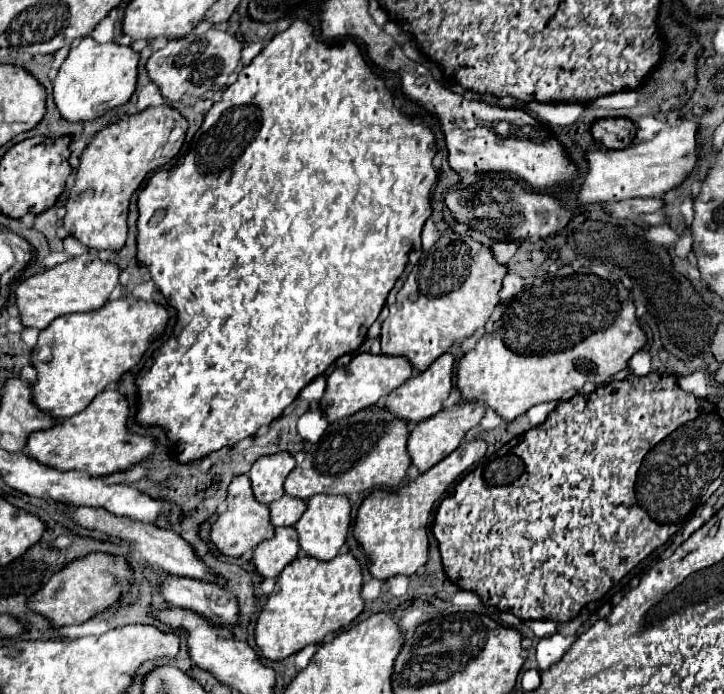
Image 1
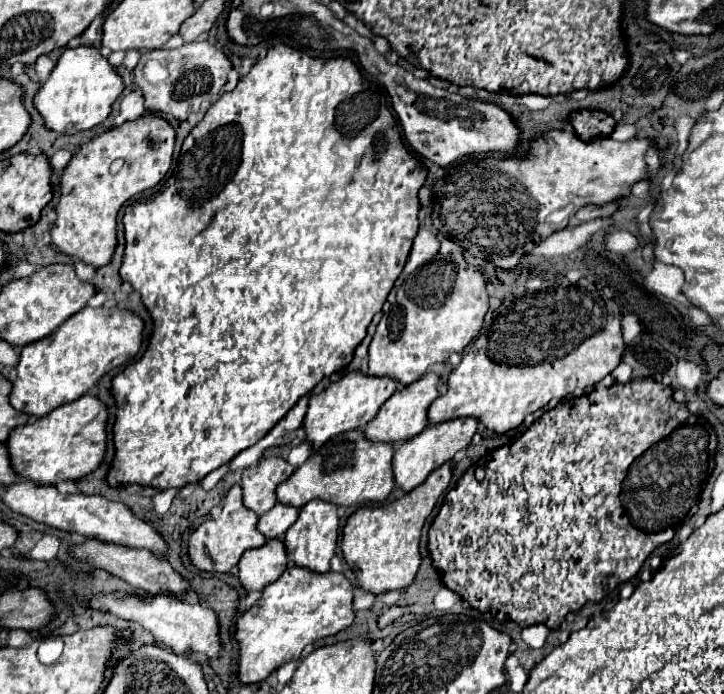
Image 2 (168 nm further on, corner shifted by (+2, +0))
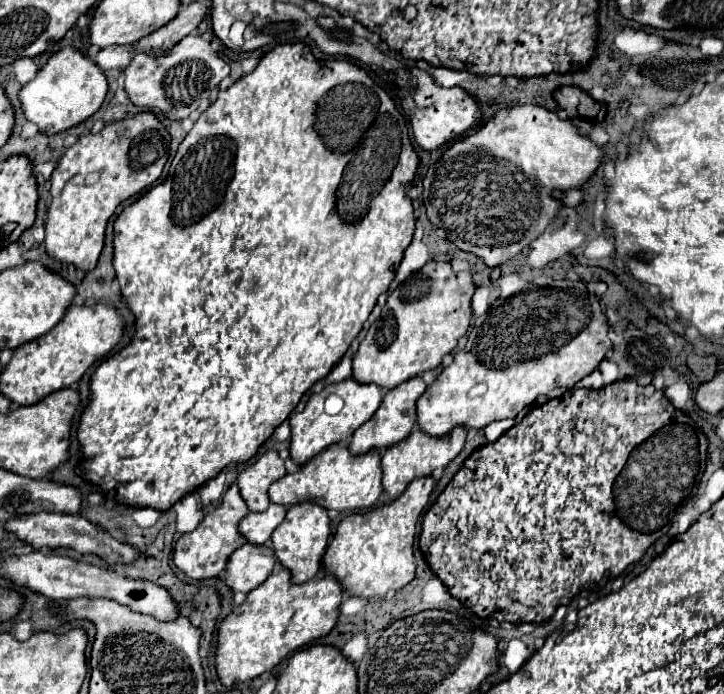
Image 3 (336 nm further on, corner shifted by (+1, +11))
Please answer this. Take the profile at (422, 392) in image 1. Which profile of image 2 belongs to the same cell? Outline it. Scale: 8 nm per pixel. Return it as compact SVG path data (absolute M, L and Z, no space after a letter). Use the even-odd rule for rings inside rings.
M426 373L422 379L418 379L416 383L396 391L378 411L376 419L372 419L372 423L366 425L364 429L364 435L368 441L374 441L374 443L400 443L400 441L408 441L412 439L414 435L422 433L428 425L428 419L426 419L426 413L428 413L428 405L438 397L438 385L440 377L436 373Z

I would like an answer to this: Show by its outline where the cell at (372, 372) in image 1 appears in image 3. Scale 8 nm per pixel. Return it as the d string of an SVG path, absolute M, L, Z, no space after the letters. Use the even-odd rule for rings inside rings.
M355 378L327 384L319 394L311 394L305 408L289 418L293 460L297 464L305 464L309 458L319 454L327 446L347 440L361 424L365 424L377 412L381 400L383 400L383 390L377 384L361 384ZM323 402L325 402L325 410L323 410Z

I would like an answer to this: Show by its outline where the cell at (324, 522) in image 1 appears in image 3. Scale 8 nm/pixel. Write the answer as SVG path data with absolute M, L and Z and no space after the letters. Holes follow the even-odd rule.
M301 502L287 508L285 520L277 526L277 530L271 536L271 548L275 550L277 560L291 570L293 582L301 584L305 580L315 578L315 574L321 570L329 536L331 536L331 520L327 510L313 502Z

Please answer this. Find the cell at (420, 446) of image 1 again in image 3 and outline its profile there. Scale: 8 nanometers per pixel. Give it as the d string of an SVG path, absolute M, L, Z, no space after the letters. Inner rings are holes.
M465 426L453 428L453 432L449 432L445 436L431 436L431 434L415 428L405 440L401 440L401 444L393 444L393 448L387 448L381 458L383 488L385 488L387 496L391 500L395 500L397 496L403 494L403 490L409 486L411 480L421 478L421 476L429 476L435 468L447 466L463 450L465 434L467 434Z

